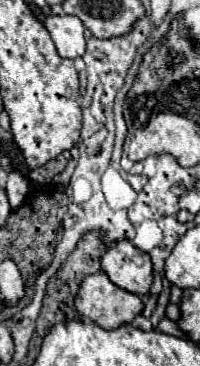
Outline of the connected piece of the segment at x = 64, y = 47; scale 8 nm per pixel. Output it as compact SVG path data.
M47 16L45 28L61 58L77 58L85 52L85 26L77 16Z

